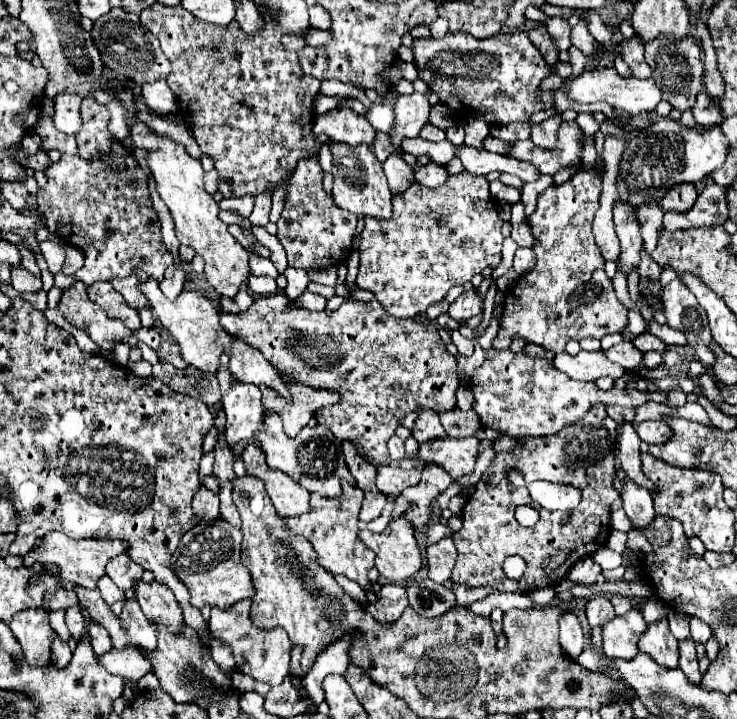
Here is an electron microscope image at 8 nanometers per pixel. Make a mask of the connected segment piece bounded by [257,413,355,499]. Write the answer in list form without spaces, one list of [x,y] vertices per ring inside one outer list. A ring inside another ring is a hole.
[[[265,413],[265,429],[261,429],[261,433],[257,433],[257,439],[267,455],[267,465],[283,471],[293,481],[297,481],[301,487],[305,487],[309,493],[319,493],[321,497],[333,499],[343,493],[341,481],[349,481],[351,485],[355,485],[355,481],[345,465],[345,459],[341,457],[341,453],[343,453],[341,443],[323,425],[303,427],[297,433],[297,437],[291,439],[283,433],[283,423],[279,421],[279,417]]]

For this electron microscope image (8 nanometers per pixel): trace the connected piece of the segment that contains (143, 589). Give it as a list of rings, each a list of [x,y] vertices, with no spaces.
[[[137,581],[135,591],[137,591],[137,601],[143,613],[149,617],[149,621],[167,627],[173,635],[181,635],[181,631],[187,627],[183,621],[181,605],[165,585],[157,581],[153,583]]]

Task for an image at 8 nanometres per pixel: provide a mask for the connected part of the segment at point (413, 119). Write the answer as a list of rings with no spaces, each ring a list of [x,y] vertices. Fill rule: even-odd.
[[[411,93],[411,95],[399,95],[395,103],[395,121],[397,127],[391,133],[393,145],[397,145],[403,137],[417,137],[421,129],[429,123],[429,101],[427,95]]]

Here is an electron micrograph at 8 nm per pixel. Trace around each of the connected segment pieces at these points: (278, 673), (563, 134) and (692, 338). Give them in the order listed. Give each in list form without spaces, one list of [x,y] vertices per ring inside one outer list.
[[[243,599],[237,605],[233,605],[233,609],[227,611],[211,609],[209,631],[213,637],[233,647],[233,655],[239,671],[263,683],[281,683],[289,675],[289,663],[291,663],[289,637],[283,629],[271,629],[267,633],[261,633],[261,629],[257,629],[249,617],[249,607],[251,607],[251,599]]]
[[[564,121],[558,131],[555,149],[539,149],[533,141],[515,141],[507,155],[535,165],[539,173],[555,175],[559,169],[577,167],[581,163],[581,151],[583,145],[579,141],[579,125],[575,121]]]
[[[673,279],[663,289],[661,303],[663,313],[667,317],[667,325],[685,333],[689,347],[713,343],[707,313],[701,309],[693,293],[679,279]]]

